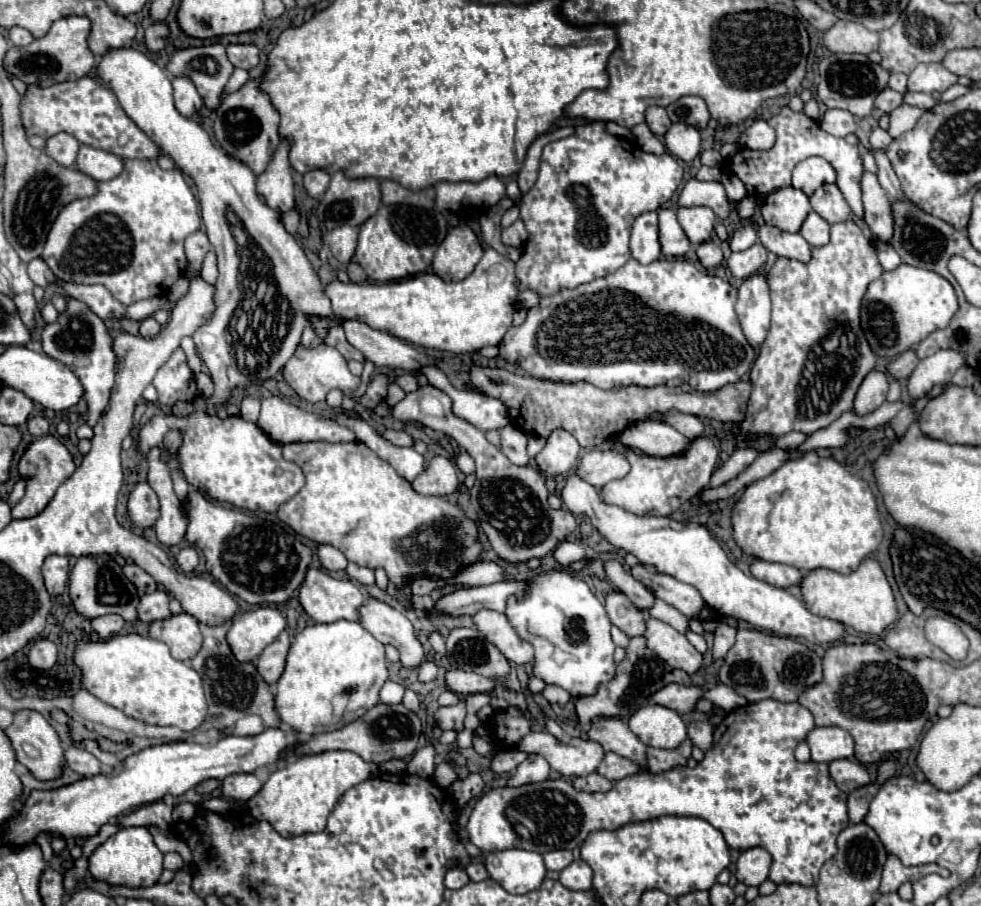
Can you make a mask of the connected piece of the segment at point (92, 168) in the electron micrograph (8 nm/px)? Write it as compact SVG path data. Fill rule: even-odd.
M82 146L82 150L78 152L78 170L82 170L84 174L90 174L94 180L112 180L116 176L122 174L124 170L124 158L106 152L106 150L98 150L92 146Z

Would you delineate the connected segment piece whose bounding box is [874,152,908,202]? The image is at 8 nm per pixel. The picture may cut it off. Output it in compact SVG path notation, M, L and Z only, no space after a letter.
M874 152L874 156L876 156L876 164L878 164L878 174L876 174L876 176L878 176L878 182L880 182L880 186L886 190L888 198L890 198L892 202L906 202L908 198L906 198L906 194L902 192L900 180L898 180L898 176L894 174L894 170L892 170L892 166L890 166L886 154L884 154L884 152Z

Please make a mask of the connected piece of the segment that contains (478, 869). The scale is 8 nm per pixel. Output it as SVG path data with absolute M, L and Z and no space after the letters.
M472 862L472 864L468 864L468 866L466 866L466 874L468 874L470 880L474 880L474 882L480 882L480 880L484 880L484 878L488 876L488 872L486 872L486 868L484 868L482 862Z

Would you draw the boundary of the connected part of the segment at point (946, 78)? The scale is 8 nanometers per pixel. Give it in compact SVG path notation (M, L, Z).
M922 64L908 74L908 92L944 92L958 82L958 76L942 64Z

